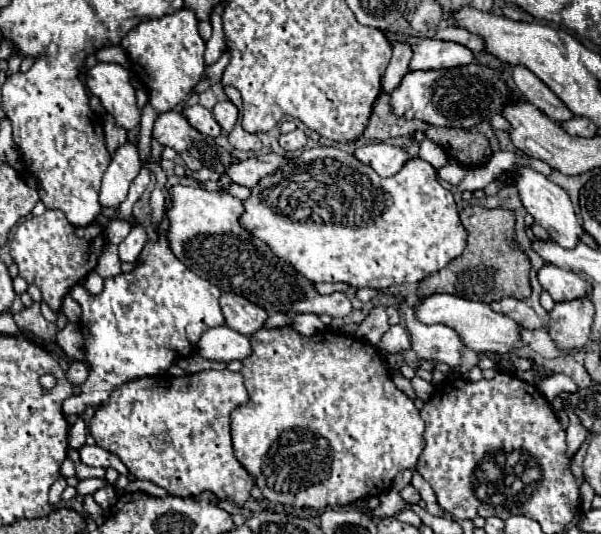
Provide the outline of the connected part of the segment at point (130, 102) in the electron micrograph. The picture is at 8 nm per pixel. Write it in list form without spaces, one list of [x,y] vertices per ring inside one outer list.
[[[99,62],[87,72],[87,88],[101,100],[105,110],[115,116],[117,124],[131,130],[139,124],[139,108],[135,106],[135,88],[123,66]]]

